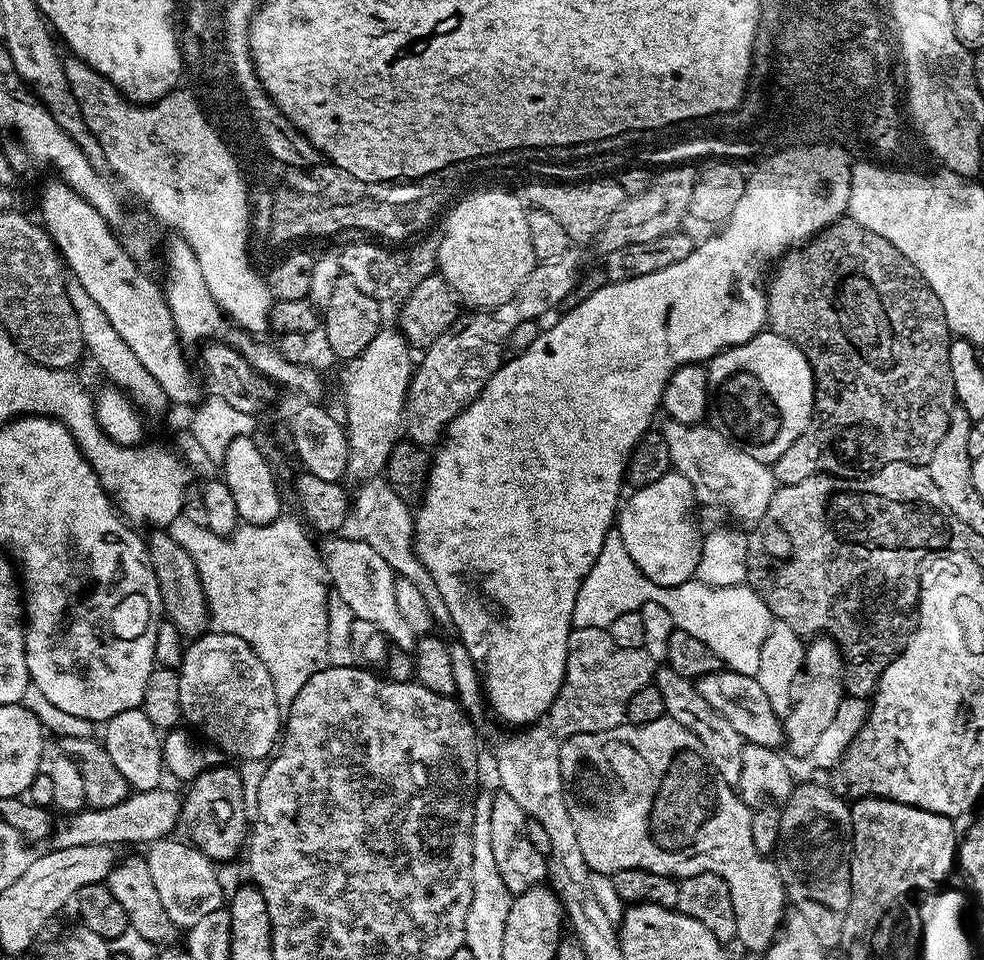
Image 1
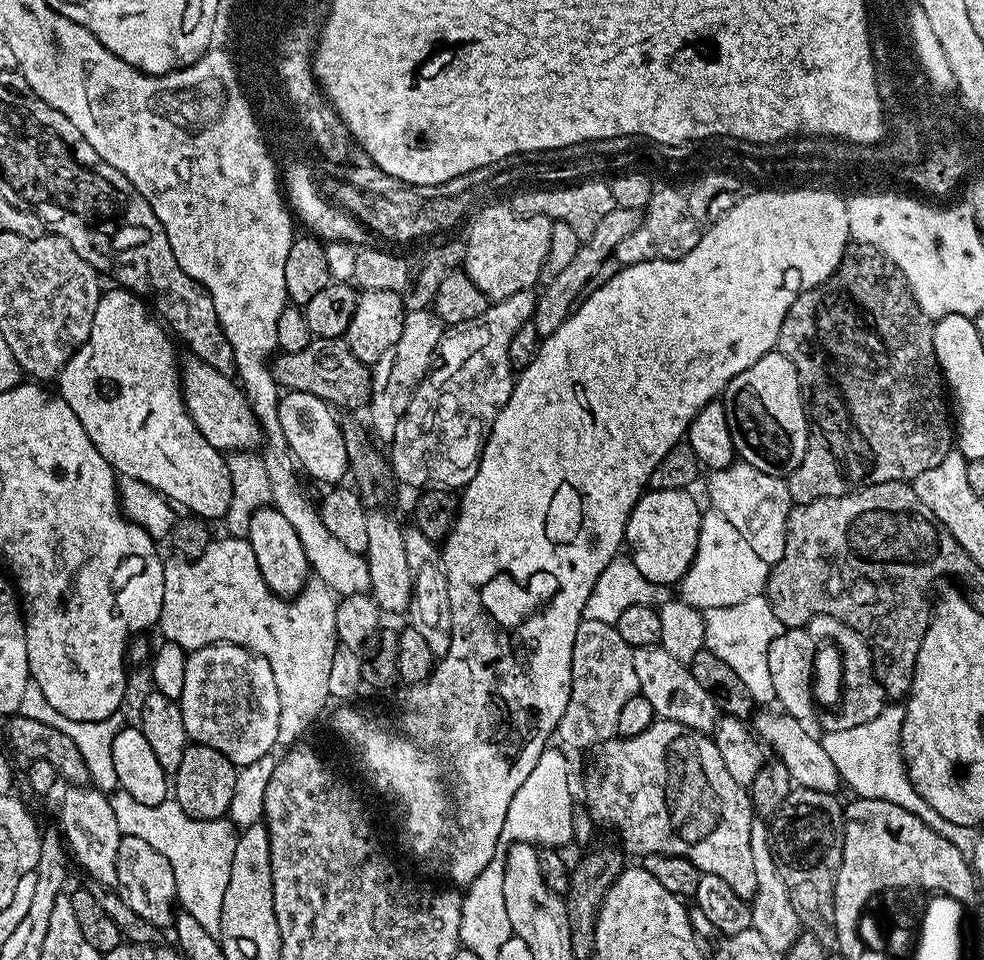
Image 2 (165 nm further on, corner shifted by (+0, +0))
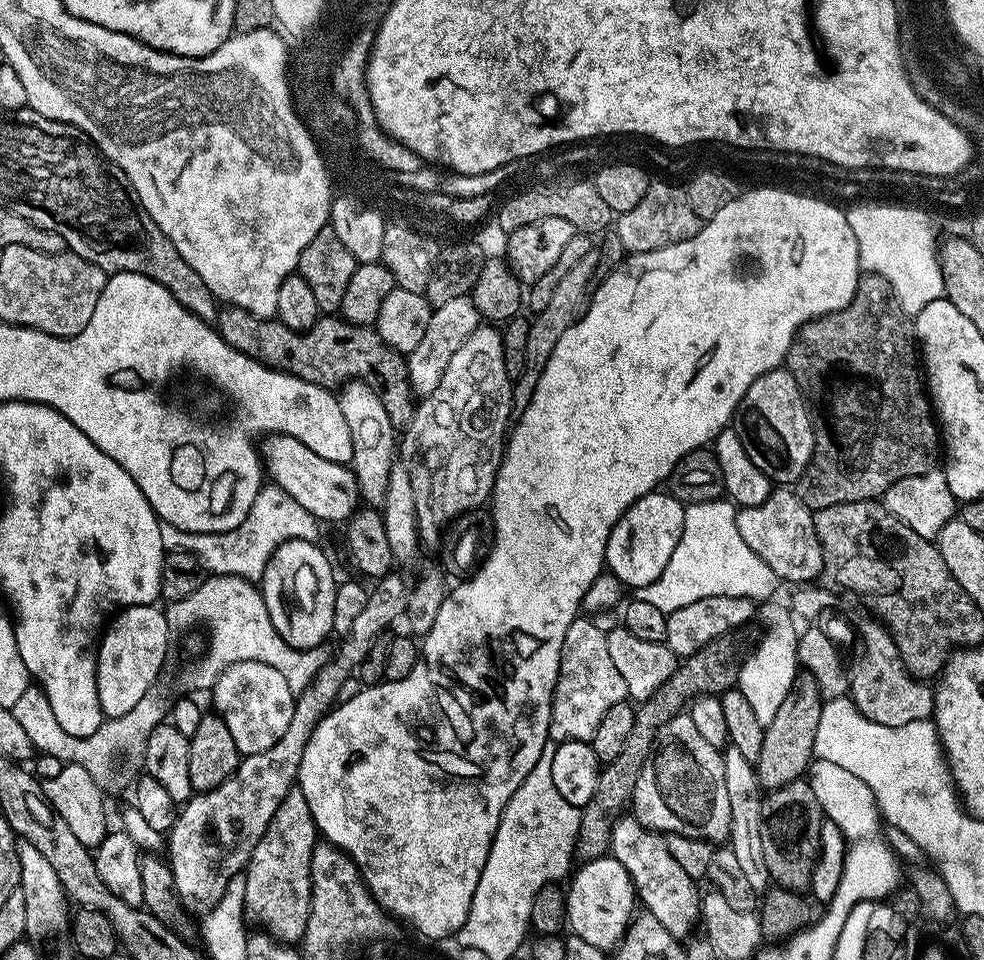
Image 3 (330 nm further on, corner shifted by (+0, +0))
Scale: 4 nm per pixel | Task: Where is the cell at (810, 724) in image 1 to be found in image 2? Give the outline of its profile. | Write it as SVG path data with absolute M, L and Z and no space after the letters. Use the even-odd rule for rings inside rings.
M814 615L806 626L810 635L817 640L831 642L840 649L845 656L856 656L856 664L848 664L844 668L844 680L842 693L848 696L848 704L839 701L831 708L823 709L820 713L820 726L823 733L836 733L838 730L850 730L854 726L864 725L881 715L887 703L887 696L882 686L872 674L872 652L868 644L856 631L845 623L829 615ZM840 706L844 712L840 712Z

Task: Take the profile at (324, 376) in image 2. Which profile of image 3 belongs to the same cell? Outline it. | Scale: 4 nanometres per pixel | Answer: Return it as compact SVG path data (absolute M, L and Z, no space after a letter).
M224 306L221 309L220 317L214 320L214 324L231 348L254 358L259 364L301 376L319 388L332 390L353 378L373 378L383 366L391 367L394 362L392 349L381 342L371 327L349 324L339 315L325 315L310 331L295 332L290 330L290 326L272 318L255 316L244 308Z

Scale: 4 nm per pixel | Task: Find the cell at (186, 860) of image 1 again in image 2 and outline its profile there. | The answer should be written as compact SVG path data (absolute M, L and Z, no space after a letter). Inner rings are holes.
M121 836L116 859L116 881L121 895L142 918L146 918L155 928L161 930L171 929L174 924L174 905L177 903L176 878L170 862L158 854L150 846L150 842L142 842L142 838ZM173 904L173 908L172 908Z

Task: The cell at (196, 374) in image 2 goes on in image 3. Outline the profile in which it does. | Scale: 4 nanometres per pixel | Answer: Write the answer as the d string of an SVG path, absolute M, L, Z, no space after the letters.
M268 434L263 437L262 467L275 487L286 490L298 506L310 510L315 520L336 524L346 522L361 507L356 476L347 463L339 464L324 458L320 450L311 448L291 434Z

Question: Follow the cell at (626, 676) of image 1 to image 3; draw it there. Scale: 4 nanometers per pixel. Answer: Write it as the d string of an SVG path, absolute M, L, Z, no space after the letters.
M577 618L570 630L566 630L566 638L560 651L560 676L556 680L556 692L552 695L549 737L556 742L591 742L594 730L598 730L598 724L602 722L610 706L618 706L618 702L628 699L626 682L610 659L608 632L600 629L592 620Z

